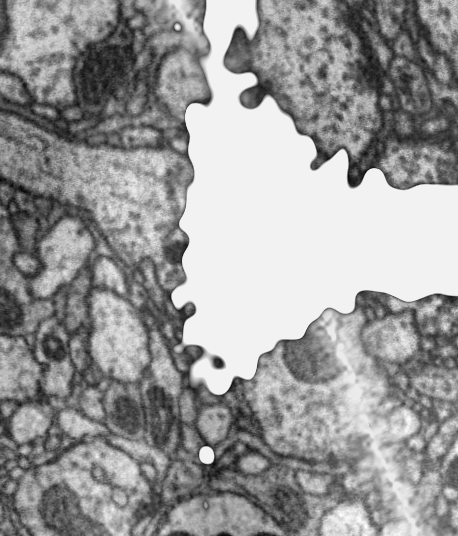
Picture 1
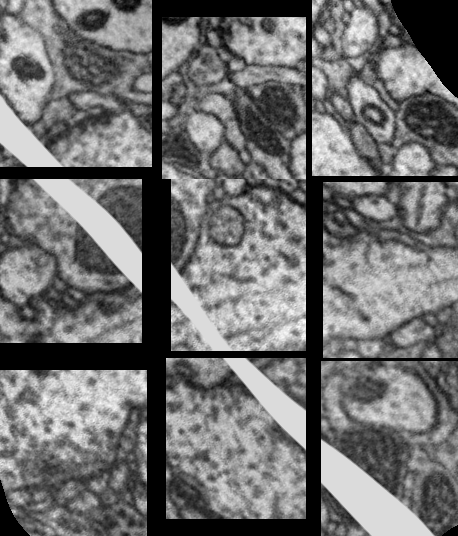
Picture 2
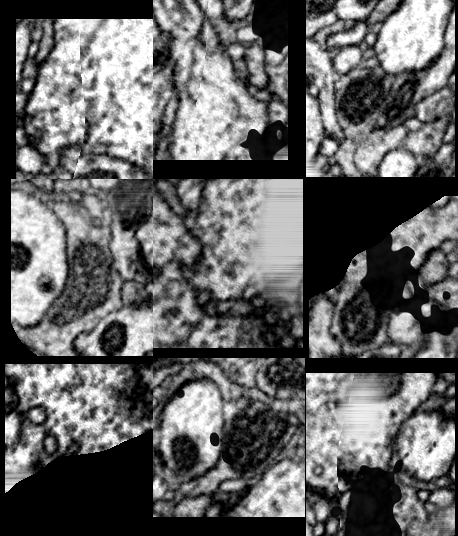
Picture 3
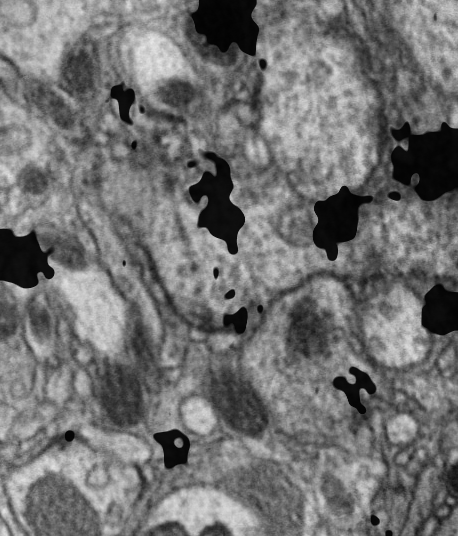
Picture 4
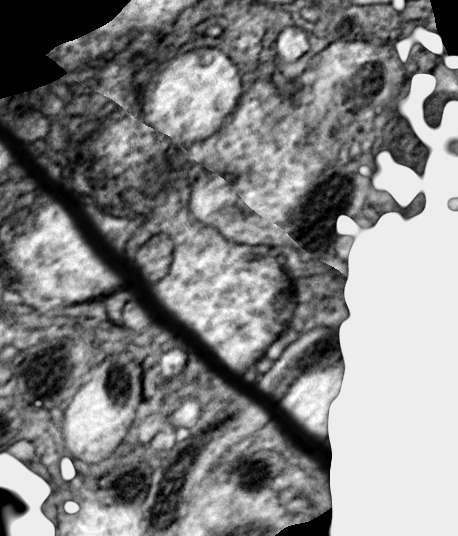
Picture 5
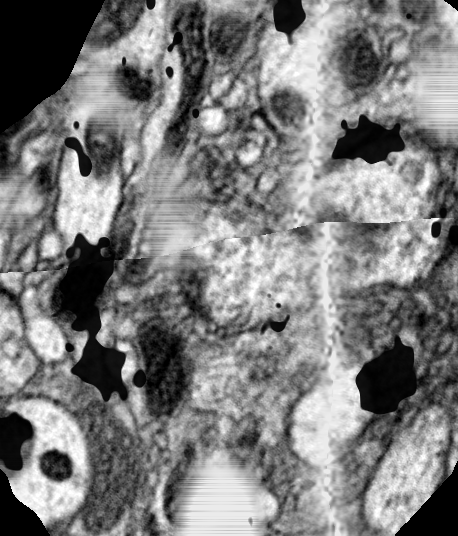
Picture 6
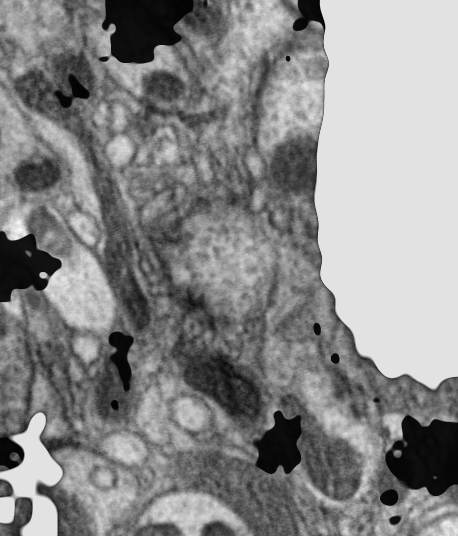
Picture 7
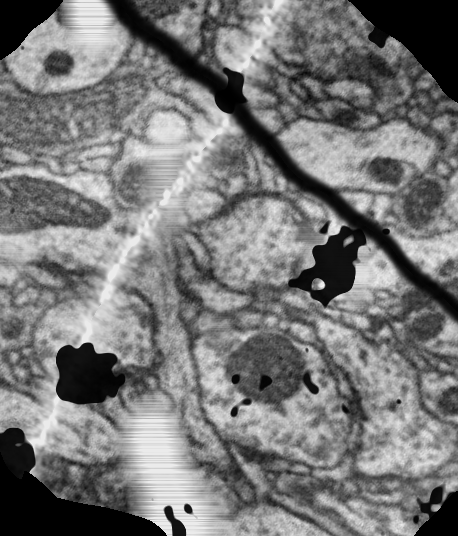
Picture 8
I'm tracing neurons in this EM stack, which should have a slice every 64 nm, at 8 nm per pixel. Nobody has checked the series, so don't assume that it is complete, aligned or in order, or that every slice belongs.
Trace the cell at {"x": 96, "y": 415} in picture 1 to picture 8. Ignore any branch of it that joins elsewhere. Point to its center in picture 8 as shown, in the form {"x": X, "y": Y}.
{"x": 254, "y": 95}

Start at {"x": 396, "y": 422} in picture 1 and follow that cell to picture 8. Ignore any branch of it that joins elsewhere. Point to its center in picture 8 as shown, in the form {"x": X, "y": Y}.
{"x": 4, "y": 273}

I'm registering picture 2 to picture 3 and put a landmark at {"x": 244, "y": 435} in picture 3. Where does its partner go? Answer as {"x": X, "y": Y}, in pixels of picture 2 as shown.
{"x": 384, "y": 450}

